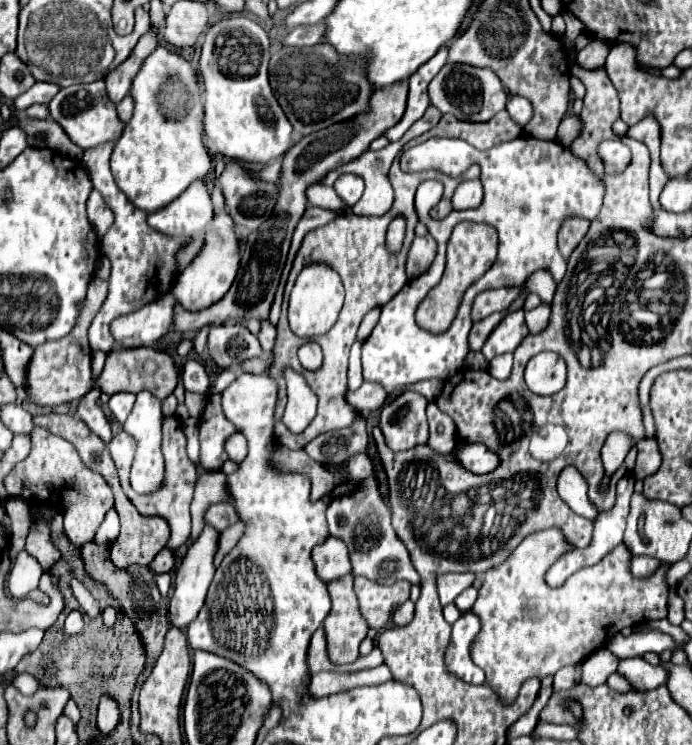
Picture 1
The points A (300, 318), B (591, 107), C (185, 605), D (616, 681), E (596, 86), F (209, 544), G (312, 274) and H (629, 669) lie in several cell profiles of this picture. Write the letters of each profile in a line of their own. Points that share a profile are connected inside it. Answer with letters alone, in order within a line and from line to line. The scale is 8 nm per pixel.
A G
B E
C F
D
H

